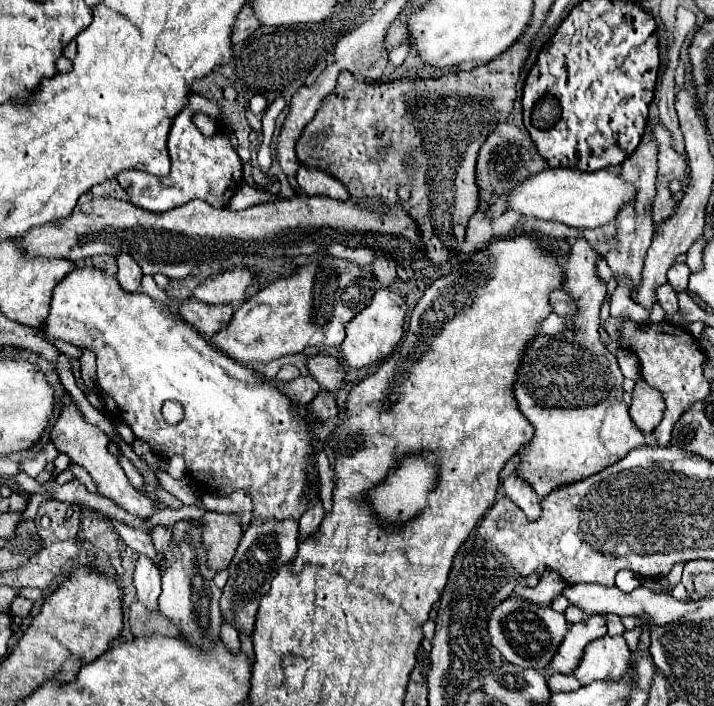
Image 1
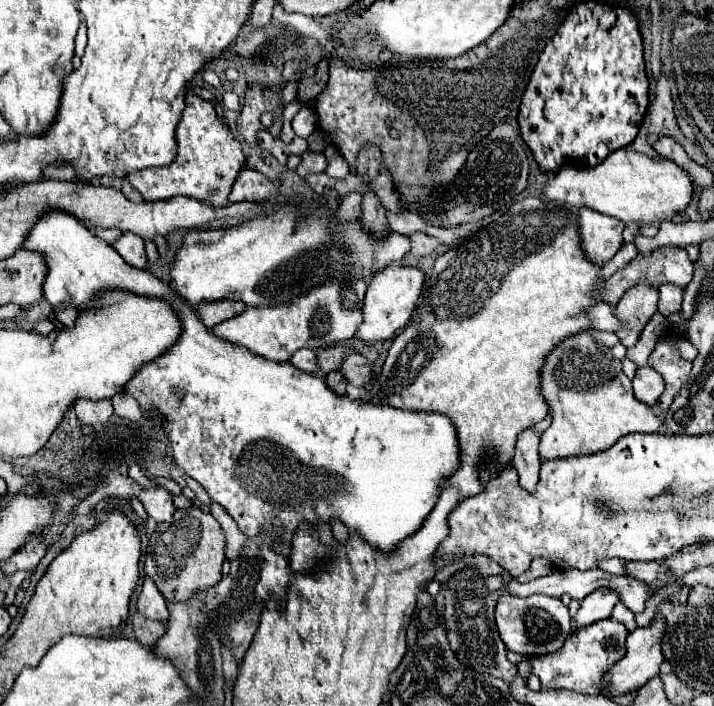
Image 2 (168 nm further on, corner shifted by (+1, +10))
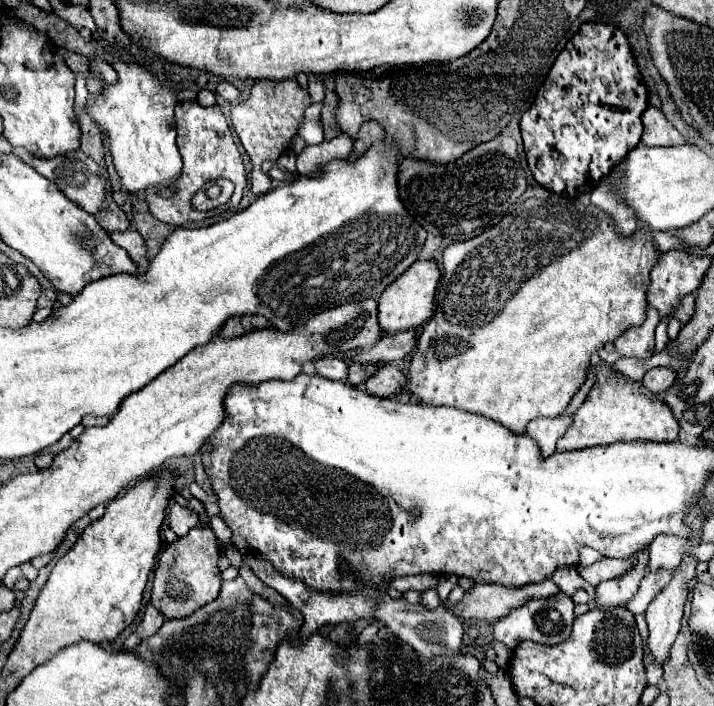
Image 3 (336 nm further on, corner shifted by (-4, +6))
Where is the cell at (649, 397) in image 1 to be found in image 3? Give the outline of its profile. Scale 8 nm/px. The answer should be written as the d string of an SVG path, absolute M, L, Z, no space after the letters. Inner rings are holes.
M651 368L643 376L643 386L653 394L661 394L665 392L665 388L669 388L675 382L675 378L677 378L677 372L673 368Z

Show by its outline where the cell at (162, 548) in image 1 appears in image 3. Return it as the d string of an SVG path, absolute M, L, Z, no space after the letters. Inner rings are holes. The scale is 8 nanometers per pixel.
M205 526L193 528L185 538L167 544L157 560L151 604L155 604L159 612L163 612L163 618L185 618L197 608L213 602L221 590L221 572L217 560L217 538L213 530Z

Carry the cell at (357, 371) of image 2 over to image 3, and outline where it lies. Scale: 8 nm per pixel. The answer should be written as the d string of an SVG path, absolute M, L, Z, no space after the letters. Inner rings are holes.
M393 364L379 366L375 376L371 376L365 382L367 392L373 394L373 396L381 396L381 398L397 396L401 390L405 390L405 386L407 386L405 374L399 368L395 368Z

